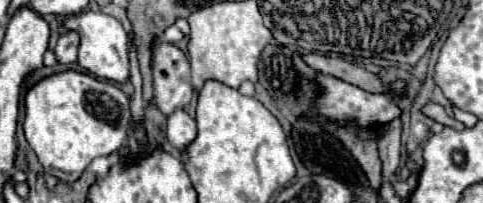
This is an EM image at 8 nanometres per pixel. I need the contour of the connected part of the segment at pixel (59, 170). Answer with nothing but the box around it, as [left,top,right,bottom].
[25,69,129,181]

